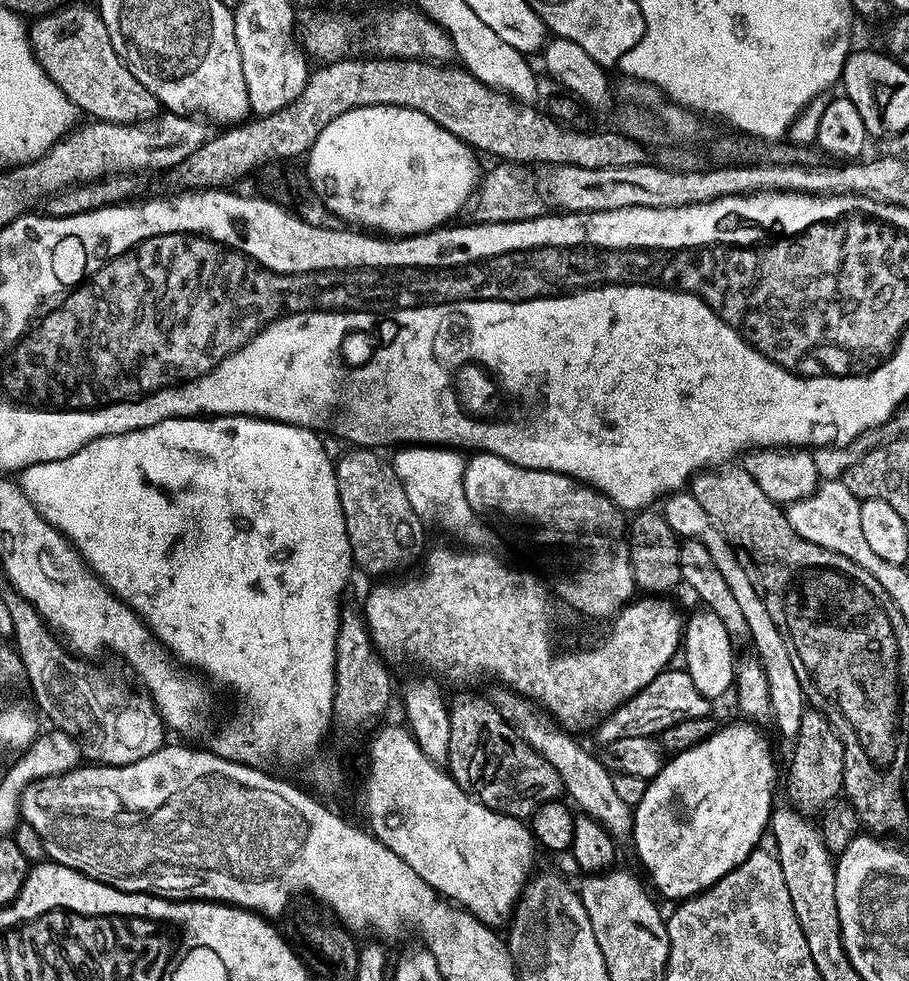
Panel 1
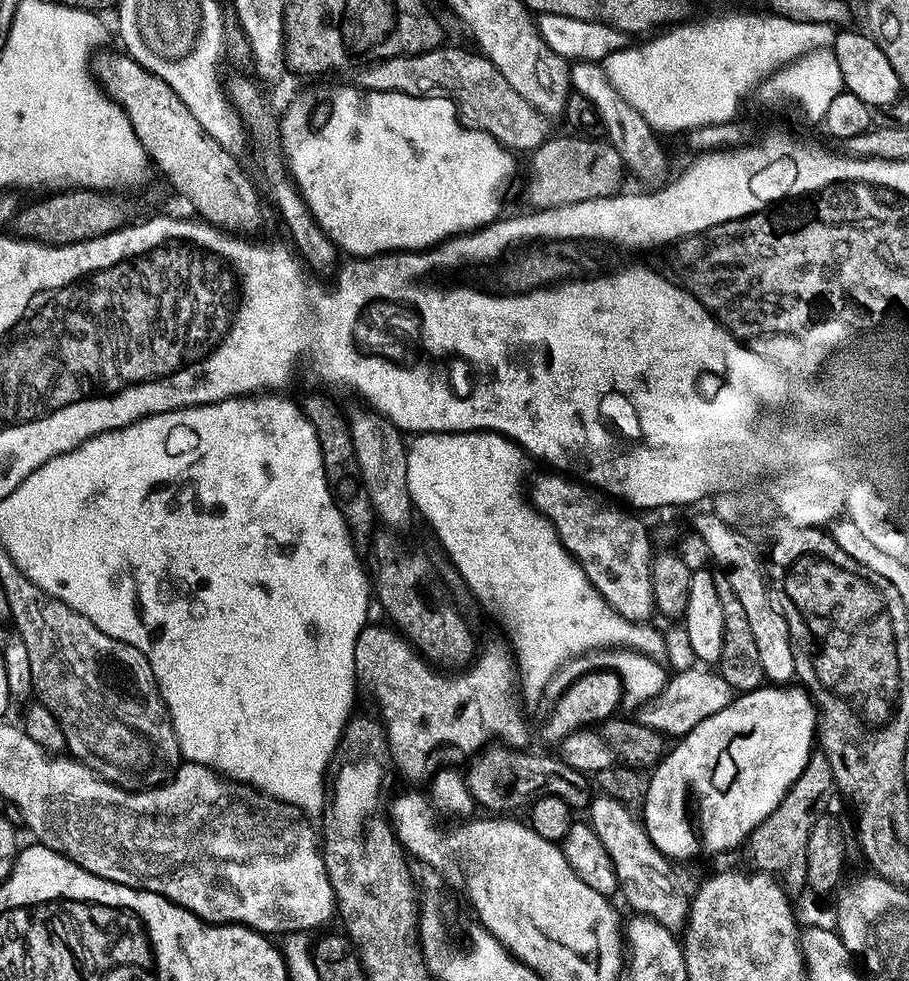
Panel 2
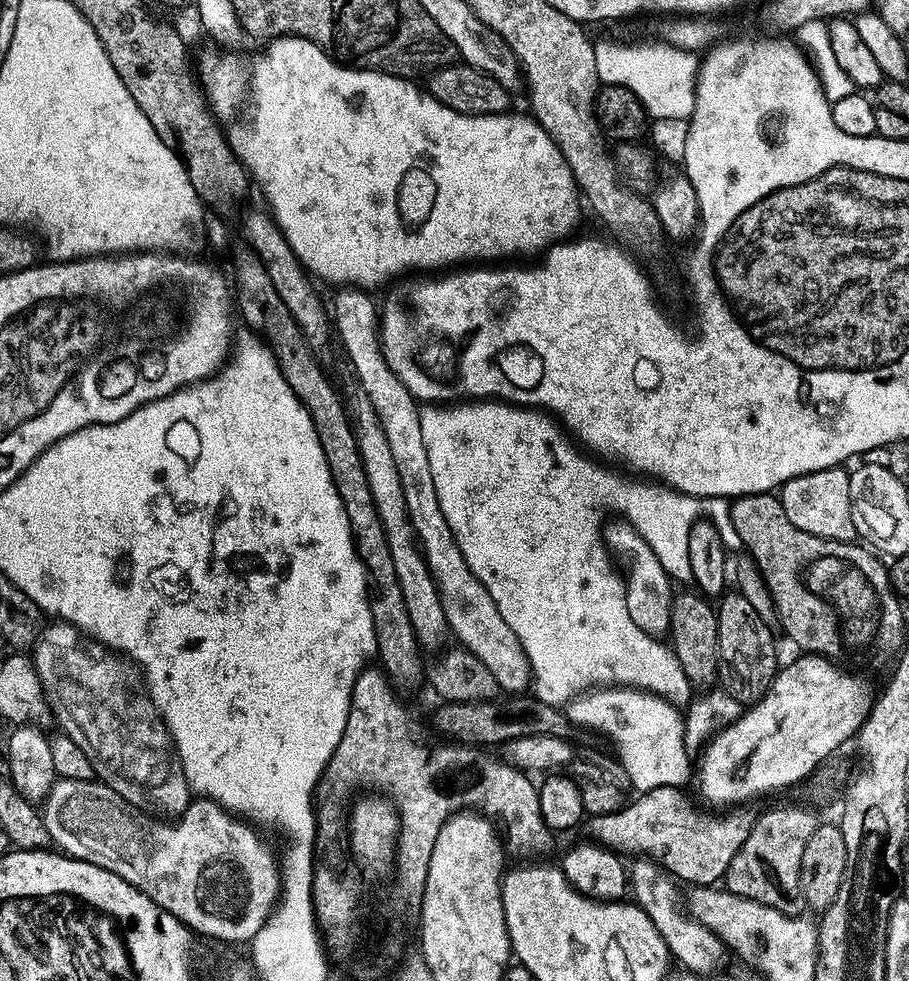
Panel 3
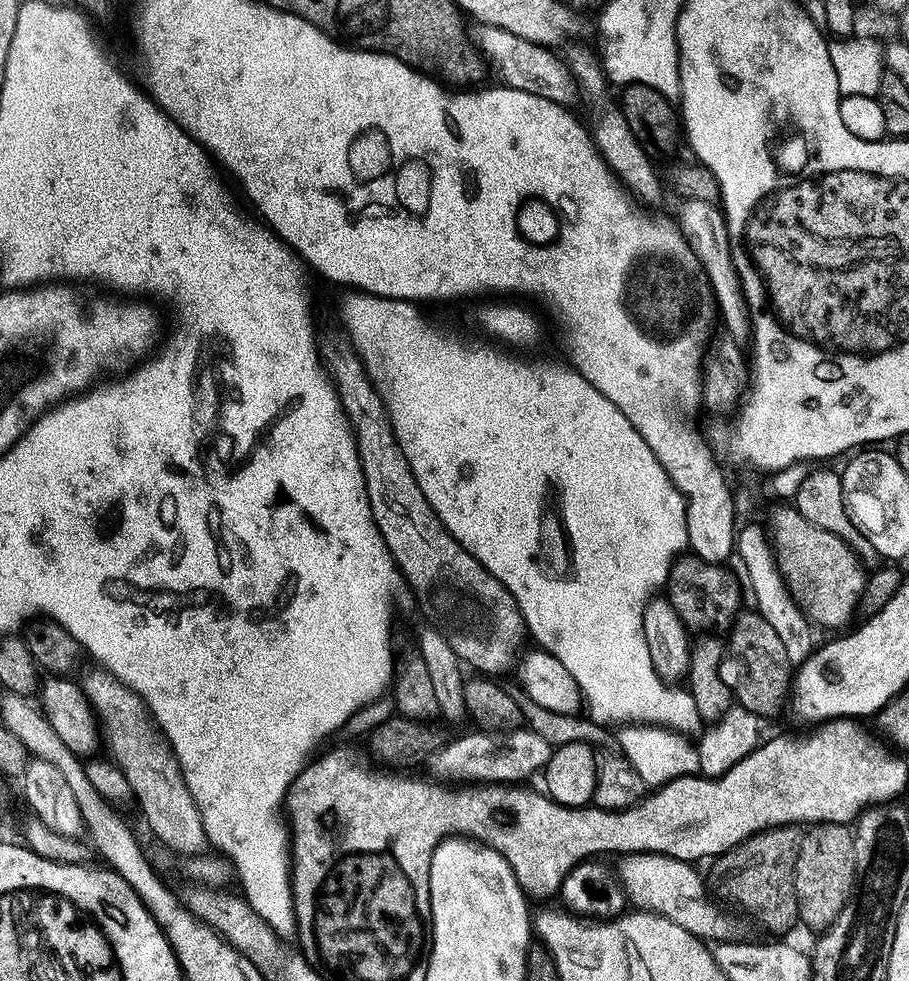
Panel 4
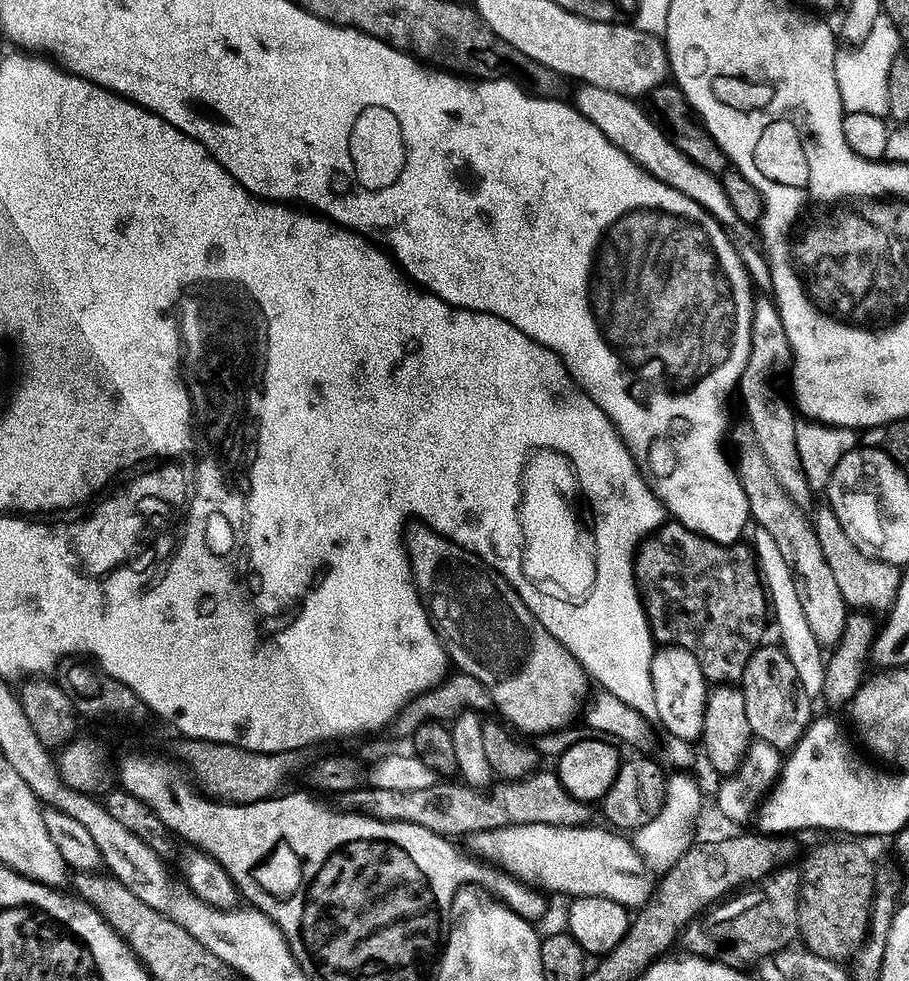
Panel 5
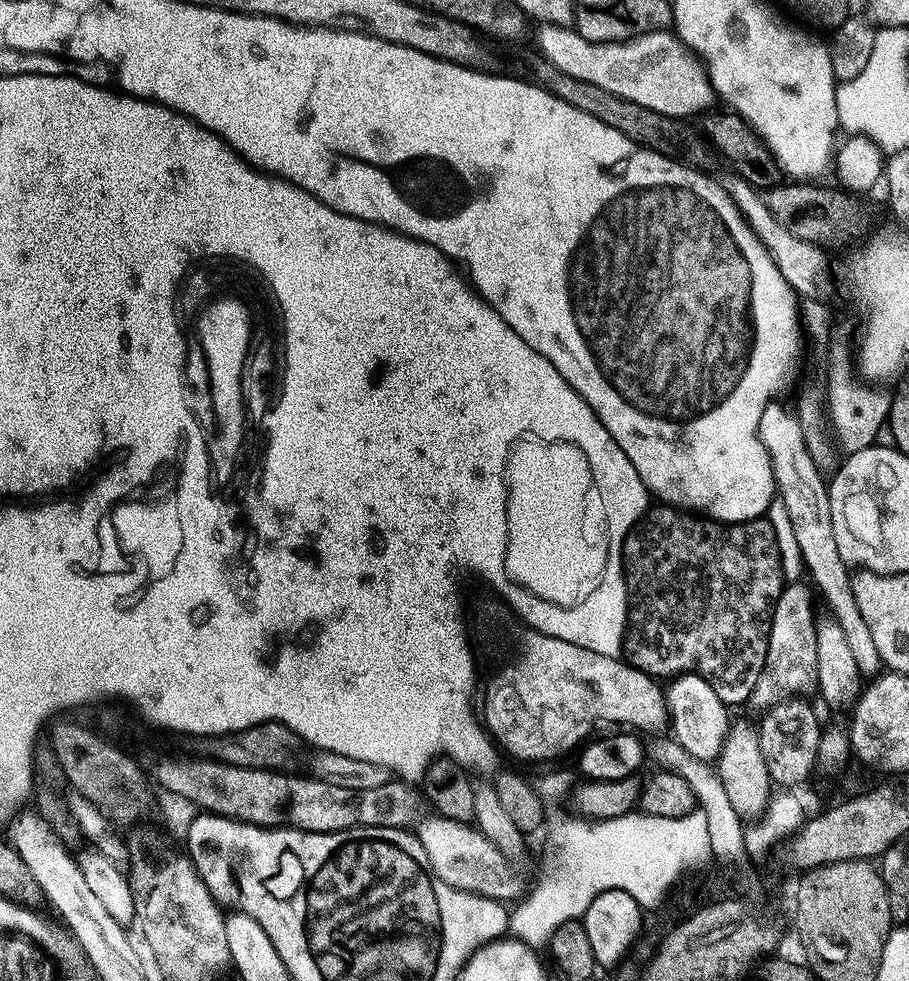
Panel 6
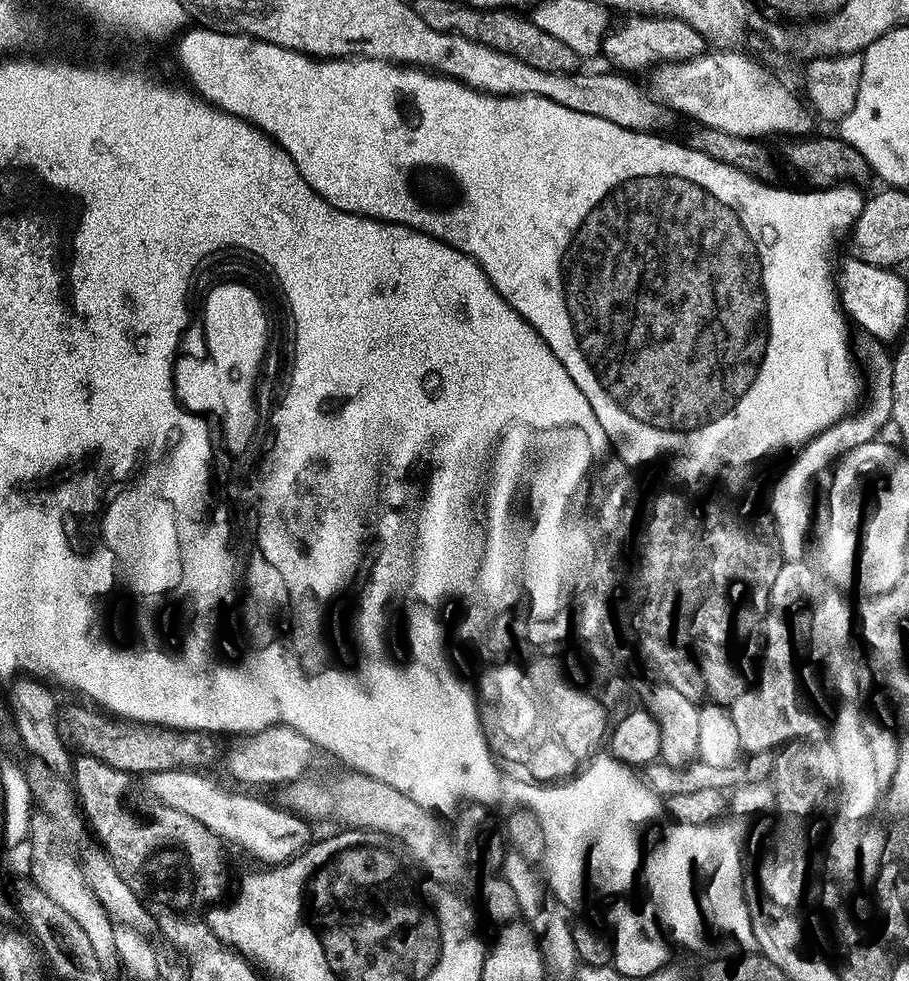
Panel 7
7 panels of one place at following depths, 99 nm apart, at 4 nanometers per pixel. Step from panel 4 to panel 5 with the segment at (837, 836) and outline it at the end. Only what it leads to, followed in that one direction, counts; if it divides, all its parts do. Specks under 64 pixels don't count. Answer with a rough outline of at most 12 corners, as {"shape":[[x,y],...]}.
{"shape":[[828,838],[800,868],[799,939],[847,961],[868,935],[876,864]]}

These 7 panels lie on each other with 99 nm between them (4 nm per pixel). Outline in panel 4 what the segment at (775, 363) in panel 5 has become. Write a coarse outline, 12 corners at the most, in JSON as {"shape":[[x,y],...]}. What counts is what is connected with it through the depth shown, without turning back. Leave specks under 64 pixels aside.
{"shape":[[679,203],[676,221],[718,290],[719,317],[738,345],[751,320],[723,211]]}

